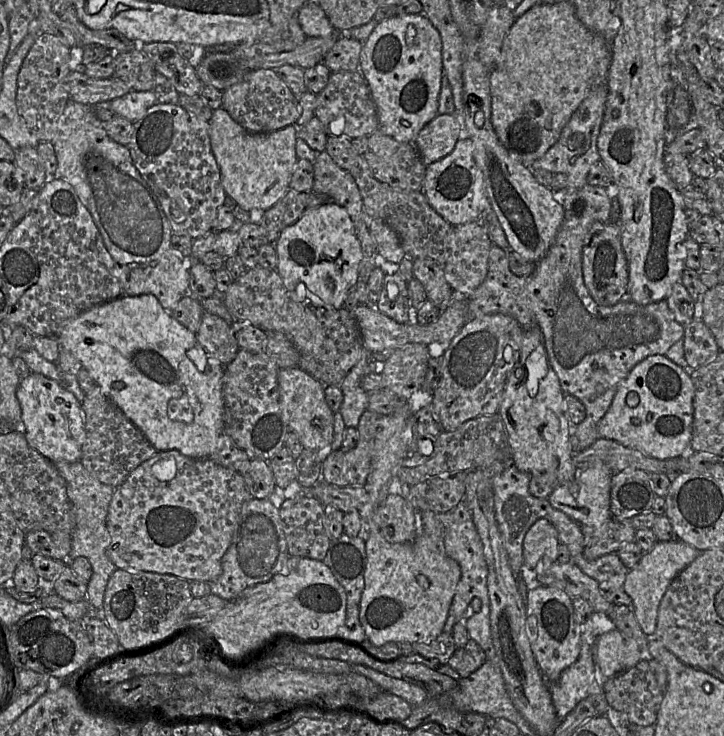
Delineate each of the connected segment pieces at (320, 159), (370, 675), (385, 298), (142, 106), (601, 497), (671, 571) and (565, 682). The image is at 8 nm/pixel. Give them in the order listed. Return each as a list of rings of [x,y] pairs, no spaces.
[[[326,151],[318,154],[316,160],[313,162],[313,167],[314,185],[312,191],[317,194],[325,195],[329,200],[344,207],[354,222],[355,229],[356,222],[365,222],[369,228],[373,218],[365,212],[362,196],[351,174],[340,168]]]
[[[351,665],[351,669],[374,682],[382,691],[401,697],[412,707],[422,704],[429,697],[421,685],[389,677],[364,665]]]
[[[399,272],[385,276],[376,308],[398,323],[408,322],[410,300],[407,282]]]
[[[174,88],[165,93],[155,93],[153,90],[131,90],[123,96],[101,104],[105,104],[114,114],[135,123],[144,117],[147,110],[156,103],[177,104],[179,96],[180,93]]]
[[[591,467],[585,470],[577,470],[577,477],[574,481],[559,484],[547,498],[553,508],[564,512],[580,525],[585,537],[585,547],[595,536],[596,530],[612,517],[610,488],[613,474],[607,467]]]
[[[679,539],[658,541],[653,549],[646,552],[637,565],[628,572],[624,589],[633,602],[637,622],[649,638],[652,638],[655,633],[659,605],[667,588],[677,575],[693,562],[700,553],[699,550]]]
[[[583,643],[577,661],[566,668],[557,681],[548,683],[558,720],[563,720],[583,699],[603,694],[600,679],[604,678],[595,665],[593,648],[587,643]]]

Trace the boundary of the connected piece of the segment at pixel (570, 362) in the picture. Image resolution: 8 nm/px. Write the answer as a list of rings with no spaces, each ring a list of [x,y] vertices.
[[[606,83],[595,86],[564,126],[558,141],[531,165],[533,171],[542,169],[553,174],[564,173],[568,178],[567,187],[556,192],[564,207],[564,221],[546,255],[536,264],[535,271],[526,277],[514,275],[509,269],[507,253],[497,245],[492,245],[487,276],[482,284],[467,296],[469,318],[504,314],[517,320],[524,329],[539,328],[549,363],[559,379],[563,393],[576,397],[585,407],[585,419],[575,426],[575,436],[579,440],[581,451],[598,439],[597,425],[608,411],[619,384],[632,368],[648,356],[665,355],[672,345],[684,337],[684,327],[675,320],[666,300],[639,305],[625,298],[613,306],[600,306],[593,300],[584,283],[583,250],[590,240],[593,224],[611,222],[612,199],[615,196],[614,185],[613,188],[603,188],[591,186],[587,182],[591,167],[601,161],[597,141],[607,96]]]

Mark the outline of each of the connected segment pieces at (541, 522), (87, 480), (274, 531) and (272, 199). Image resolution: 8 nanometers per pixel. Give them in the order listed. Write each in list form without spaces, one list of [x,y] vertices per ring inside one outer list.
[[[545,518],[538,519],[528,530],[523,542],[525,569],[542,573],[557,562],[560,545],[559,534]]]
[[[57,461],[53,463],[66,482],[67,494],[75,514],[69,560],[77,557],[85,557],[89,560],[92,566],[92,576],[88,582],[85,600],[88,602],[89,607],[96,612],[97,617],[104,620],[104,594],[108,581],[116,570],[116,566],[107,555],[110,535],[106,524],[108,509],[115,488],[100,482],[80,461]]]
[[[248,499],[242,506],[232,534],[231,543],[222,557],[222,572],[210,583],[210,591],[227,601],[238,598],[242,592],[252,586],[268,582],[285,565],[290,557],[285,539],[282,520],[277,509],[268,499]]]
[[[220,107],[209,120],[212,153],[221,173],[225,193],[244,210],[268,210],[288,192],[298,158],[296,156],[297,127],[290,125],[270,133],[250,133]]]

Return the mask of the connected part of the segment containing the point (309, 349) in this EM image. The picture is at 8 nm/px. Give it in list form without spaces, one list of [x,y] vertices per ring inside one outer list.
[[[259,266],[248,269],[242,276],[234,280],[228,290],[222,294],[222,299],[233,317],[233,322],[249,321],[264,331],[277,331],[285,334],[300,354],[299,367],[324,386],[339,386],[360,358],[363,340],[353,312],[344,307],[334,310],[316,308],[307,298],[304,302],[292,300],[276,270]]]

